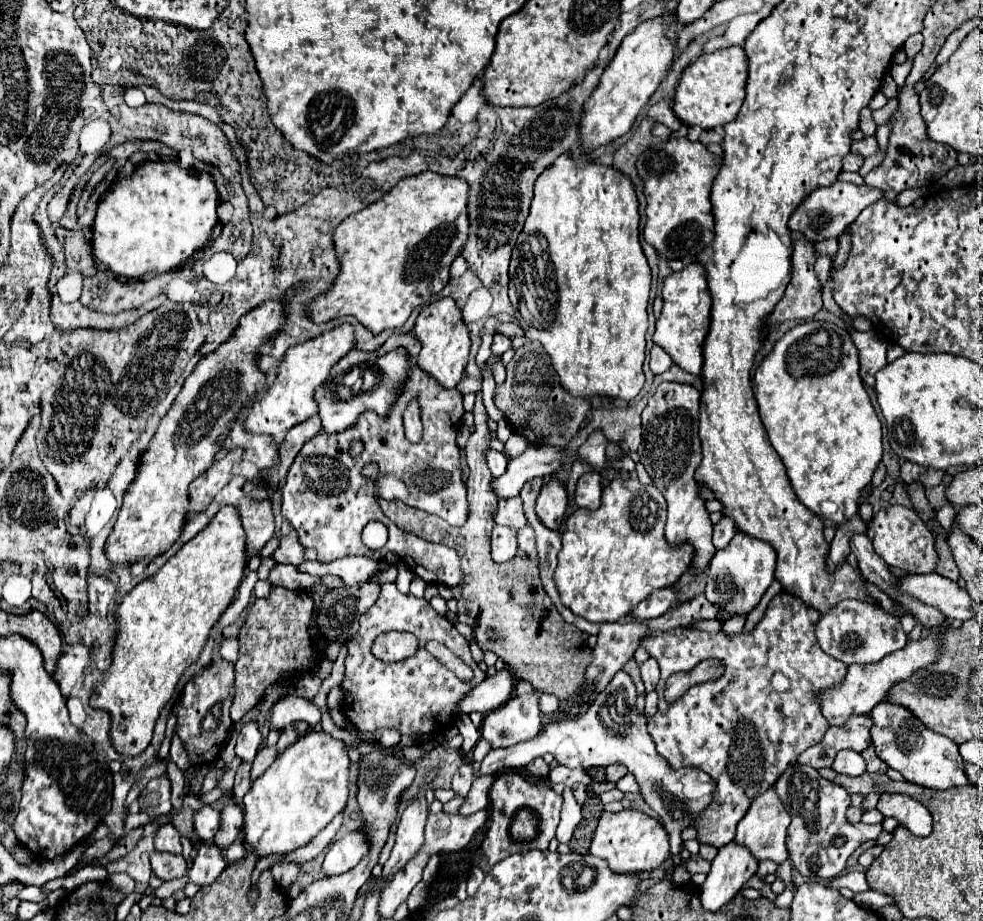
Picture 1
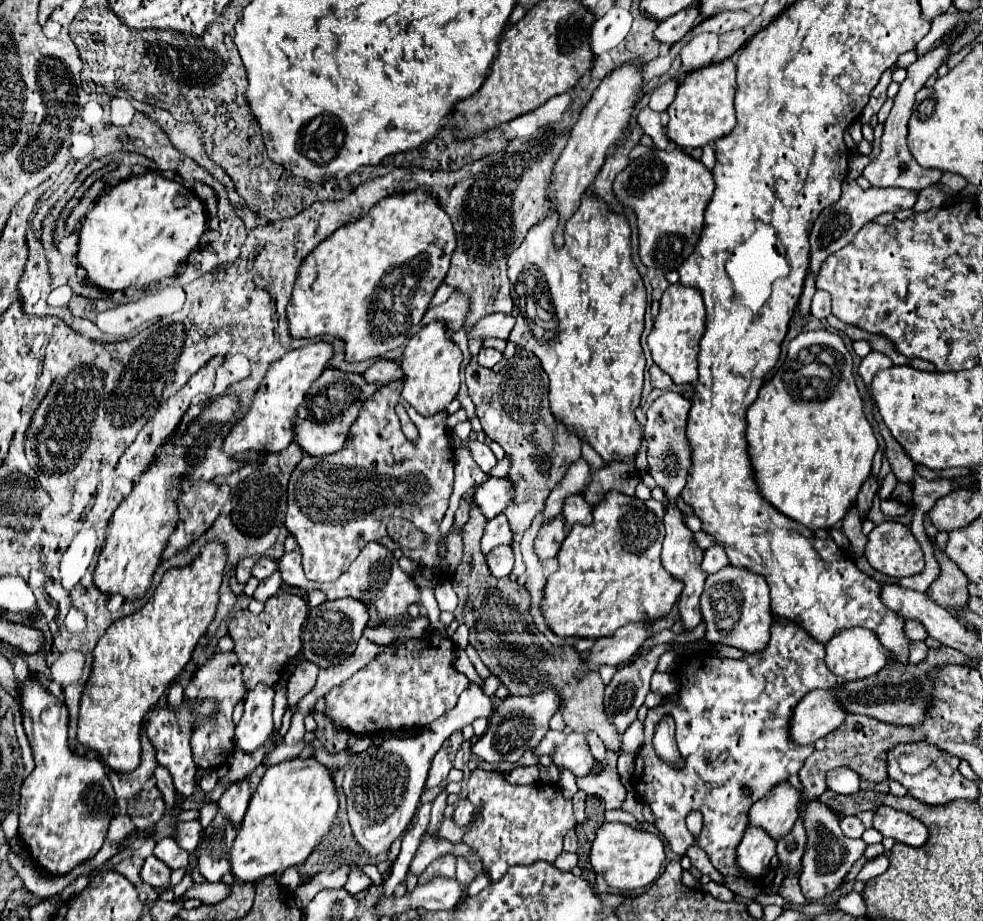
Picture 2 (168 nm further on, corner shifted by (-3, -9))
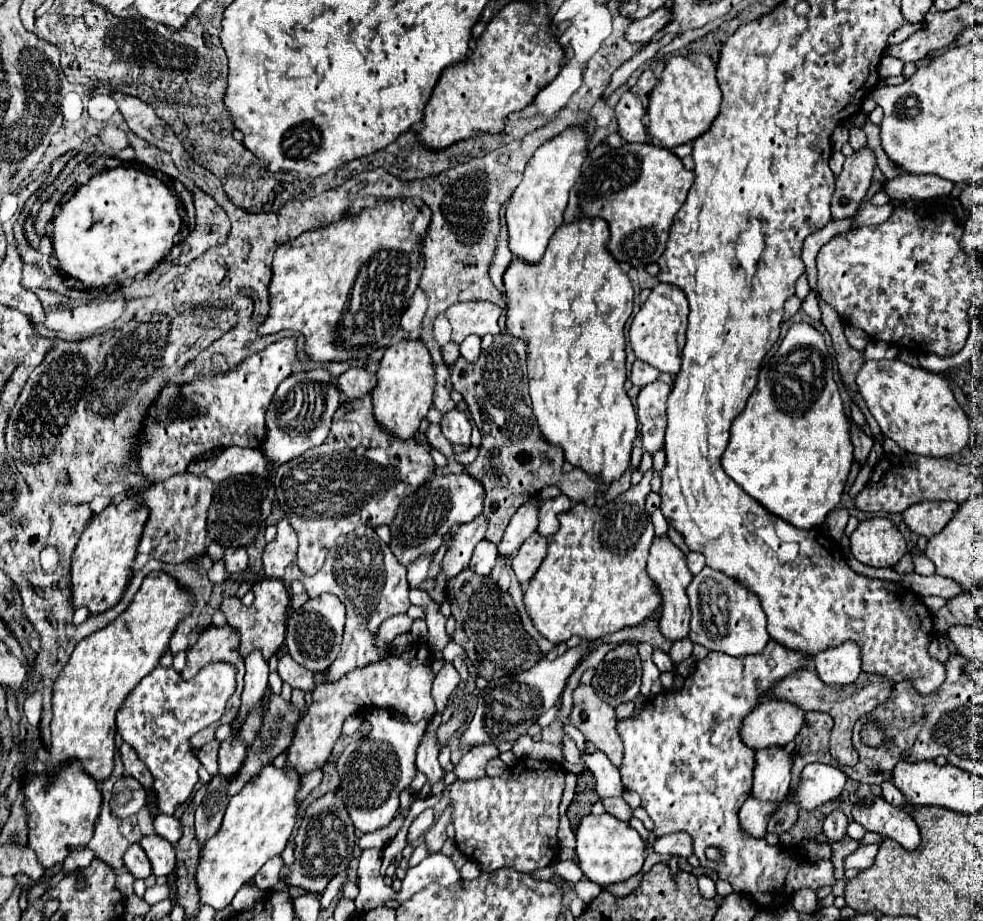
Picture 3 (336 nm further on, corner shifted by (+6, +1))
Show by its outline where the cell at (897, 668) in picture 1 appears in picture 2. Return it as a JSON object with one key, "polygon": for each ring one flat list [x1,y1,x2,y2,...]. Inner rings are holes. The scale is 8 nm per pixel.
{"polygon":[[811,690,793,708,789,732,795,744,813,744,845,720,845,712,831,690]]}

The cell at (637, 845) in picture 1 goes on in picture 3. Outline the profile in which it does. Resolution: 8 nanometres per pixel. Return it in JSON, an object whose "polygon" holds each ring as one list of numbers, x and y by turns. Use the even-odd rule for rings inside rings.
{"polygon":[[588,814,582,818,576,832,576,860,582,872,604,888,608,884,624,882,642,870,646,860,646,842,634,828,628,826,628,822,622,822,612,814]]}

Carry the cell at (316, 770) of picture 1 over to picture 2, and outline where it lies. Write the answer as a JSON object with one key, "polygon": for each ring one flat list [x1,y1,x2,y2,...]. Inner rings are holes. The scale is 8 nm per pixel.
{"polygon":[[293,758,293,760,279,762,275,766,269,766,249,802,243,822,237,828,237,836,231,848,231,874,241,882,255,884,265,876,283,872,291,866,305,862,305,858,313,852,313,848,321,842,321,838,327,836,335,820,337,808,339,808,339,800,337,800,337,792,333,786,333,778,329,776,329,770,317,760]]}

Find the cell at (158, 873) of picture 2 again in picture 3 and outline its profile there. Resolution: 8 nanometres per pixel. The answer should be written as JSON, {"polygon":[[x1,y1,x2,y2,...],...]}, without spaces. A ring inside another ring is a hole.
{"polygon":[[132,844,126,854,124,854,124,864,126,868,136,876,136,878,148,878,152,874,152,866,150,860,146,858,144,850,140,848,140,844]]}

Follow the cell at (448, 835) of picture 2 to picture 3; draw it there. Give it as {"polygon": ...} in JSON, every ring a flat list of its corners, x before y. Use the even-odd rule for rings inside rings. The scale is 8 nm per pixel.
{"polygon":[[428,808,428,810,424,810,424,812,412,822,410,832,408,832,408,842,414,842,414,840,418,840,420,836,424,836,426,830,432,826,432,822,434,822,434,810]]}

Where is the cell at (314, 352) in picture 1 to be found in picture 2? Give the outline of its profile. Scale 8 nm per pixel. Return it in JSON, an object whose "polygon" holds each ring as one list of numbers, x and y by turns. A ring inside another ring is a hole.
{"polygon":[[313,342,303,348,287,352,281,360,275,360,265,378,261,380,249,412,231,428,225,436,221,450,229,456,239,452,279,452,293,442,293,422,295,422,295,408,303,404,307,388,317,380,317,376,325,370,329,358,333,354,333,346,327,342]]}

